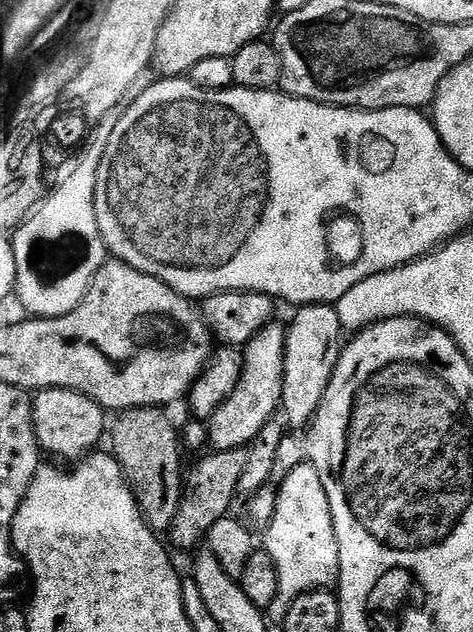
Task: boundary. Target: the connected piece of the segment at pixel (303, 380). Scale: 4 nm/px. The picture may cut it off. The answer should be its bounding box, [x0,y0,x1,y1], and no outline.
[281,305,345,428]

